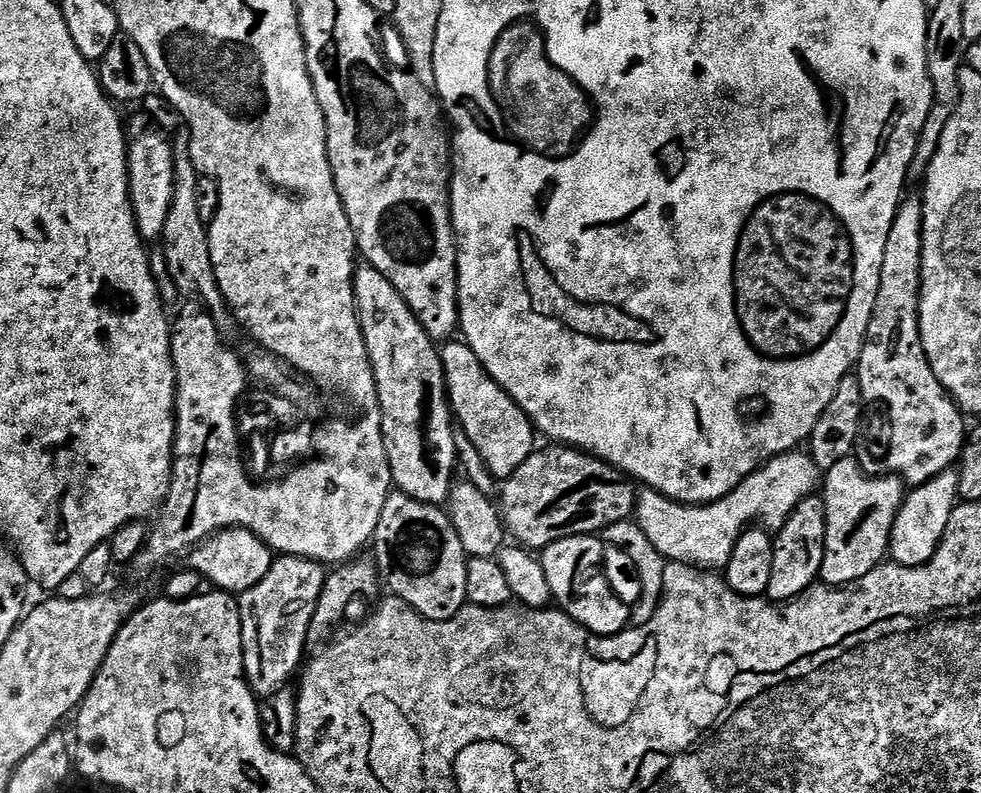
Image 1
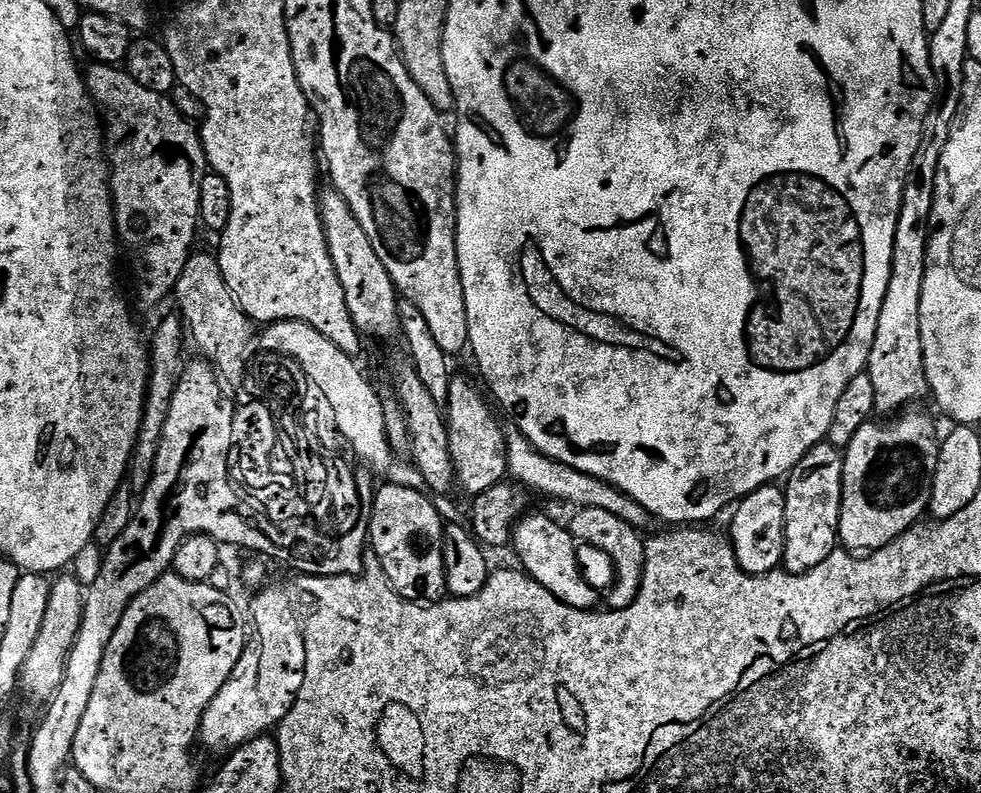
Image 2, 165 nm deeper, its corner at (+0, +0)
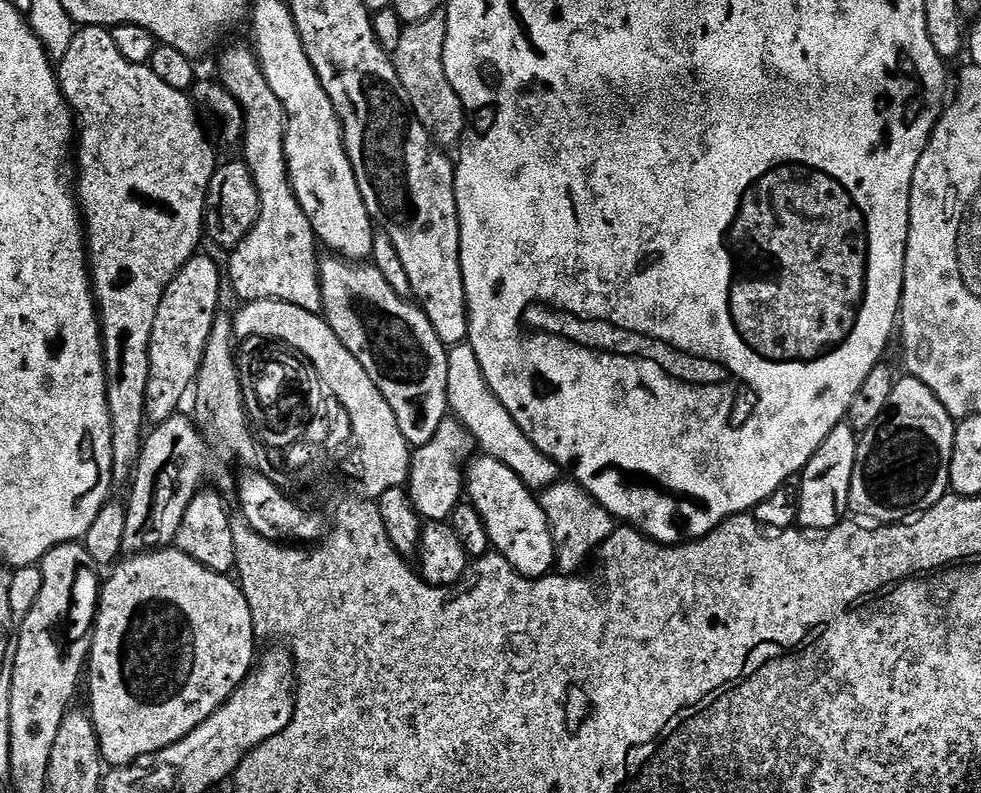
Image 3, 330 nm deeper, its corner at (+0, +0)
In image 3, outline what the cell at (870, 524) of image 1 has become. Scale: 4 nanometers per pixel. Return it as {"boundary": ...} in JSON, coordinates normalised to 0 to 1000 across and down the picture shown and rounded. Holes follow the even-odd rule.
{"boundary":[[[922,472],[907,497],[901,526],[876,551],[875,578],[864,634],[870,647],[897,663],[937,653],[968,620],[968,578],[976,531],[956,507],[952,492]]]}

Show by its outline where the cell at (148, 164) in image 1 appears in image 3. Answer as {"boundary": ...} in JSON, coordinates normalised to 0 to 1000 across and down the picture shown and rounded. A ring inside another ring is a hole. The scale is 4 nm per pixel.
{"boundary":[[[86,33],[76,42],[71,61],[65,72],[59,76],[59,105],[65,125],[69,127],[76,150],[80,153],[80,185],[75,192],[75,207],[82,211],[82,227],[80,222],[80,256],[82,271],[86,279],[88,294],[88,317],[92,329],[92,347],[94,366],[98,369],[100,397],[102,400],[102,421],[106,426],[106,460],[110,473],[110,491],[108,502],[112,512],[112,542],[114,544],[114,604],[119,612],[129,612],[139,598],[139,585],[147,566],[149,554],[149,482],[153,477],[153,421],[157,421],[157,400],[161,397],[161,381],[165,381],[165,371],[169,371],[169,361],[194,330],[196,323],[201,322],[204,298],[209,296],[208,285],[208,251],[214,235],[214,224],[222,211],[221,193],[218,183],[212,174],[211,165],[196,129],[192,116],[177,113],[177,108],[169,108],[161,93],[151,81],[134,81],[124,73],[120,58],[116,58],[113,39],[106,33]]]}

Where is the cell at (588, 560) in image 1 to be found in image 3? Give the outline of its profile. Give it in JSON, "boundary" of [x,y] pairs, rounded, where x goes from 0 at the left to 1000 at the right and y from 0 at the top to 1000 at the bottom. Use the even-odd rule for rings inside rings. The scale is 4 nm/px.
{"boundary":[[[486,574],[475,590],[475,625],[495,663],[497,685],[528,724],[546,731],[567,716],[567,685],[557,648],[543,617],[537,615],[520,593],[502,575]]]}

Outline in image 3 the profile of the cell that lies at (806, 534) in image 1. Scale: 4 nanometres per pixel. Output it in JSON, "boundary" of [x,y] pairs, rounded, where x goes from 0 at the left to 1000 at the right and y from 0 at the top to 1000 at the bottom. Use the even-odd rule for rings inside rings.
{"boundary":[[[858,532],[842,547],[838,562],[826,578],[819,595],[814,596],[815,608],[815,653],[817,667],[828,673],[839,673],[852,666],[865,649],[866,613],[871,603],[871,588],[875,578],[875,547],[867,535]]]}

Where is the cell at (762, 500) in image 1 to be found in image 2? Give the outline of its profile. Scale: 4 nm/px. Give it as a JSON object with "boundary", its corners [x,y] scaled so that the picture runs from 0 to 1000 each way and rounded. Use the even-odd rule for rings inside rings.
{"boundary":[[[518,537],[514,540],[514,551],[518,555],[518,594],[521,604],[527,612],[541,618],[543,622],[551,620],[555,625],[564,625],[567,631],[576,631],[584,636],[584,642],[609,641],[610,643],[622,643],[622,648],[630,648],[634,658],[646,663],[649,668],[656,668],[663,660],[661,644],[646,628],[642,628],[637,620],[631,620],[626,613],[606,603],[601,598],[593,598],[593,593],[585,593],[585,588],[577,588],[557,573],[552,573],[531,547],[529,540]]]}

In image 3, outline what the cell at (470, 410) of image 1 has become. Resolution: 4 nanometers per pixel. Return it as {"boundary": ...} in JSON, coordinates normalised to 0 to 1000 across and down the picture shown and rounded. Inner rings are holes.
{"boundary":[[[464,527],[453,530],[451,537],[446,537],[446,547],[421,569],[414,619],[425,649],[436,658],[453,658],[460,652],[475,620],[473,584],[480,581],[485,569],[481,549]]]}

